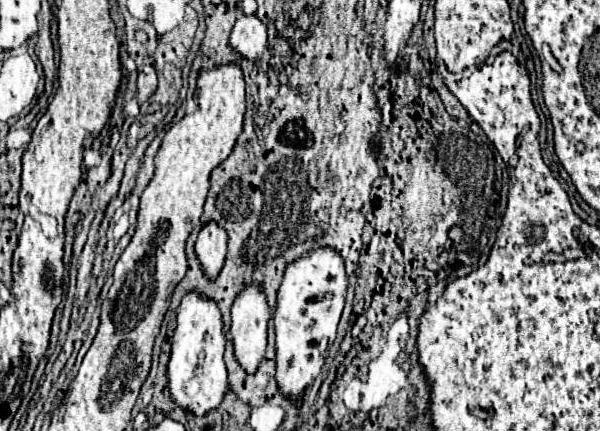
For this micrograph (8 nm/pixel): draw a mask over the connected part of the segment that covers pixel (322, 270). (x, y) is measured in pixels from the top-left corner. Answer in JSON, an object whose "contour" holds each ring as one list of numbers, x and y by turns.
{"contour":[[322,246,288,262,276,298,276,382,284,396,300,396,320,374,328,346,336,338,336,326,344,308,348,274,338,250]]}

